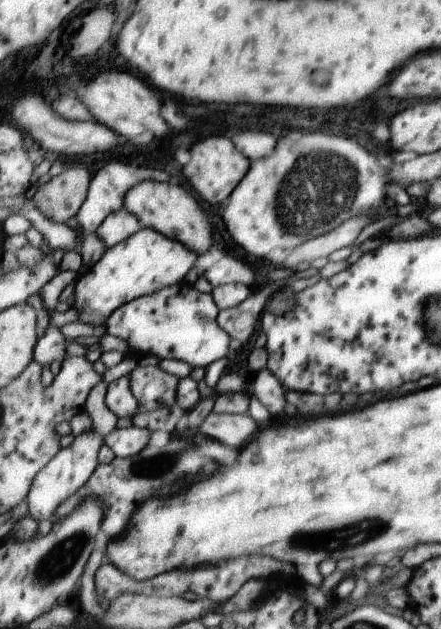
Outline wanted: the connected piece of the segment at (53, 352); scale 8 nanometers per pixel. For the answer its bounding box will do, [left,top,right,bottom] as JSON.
[34,311,67,368]

